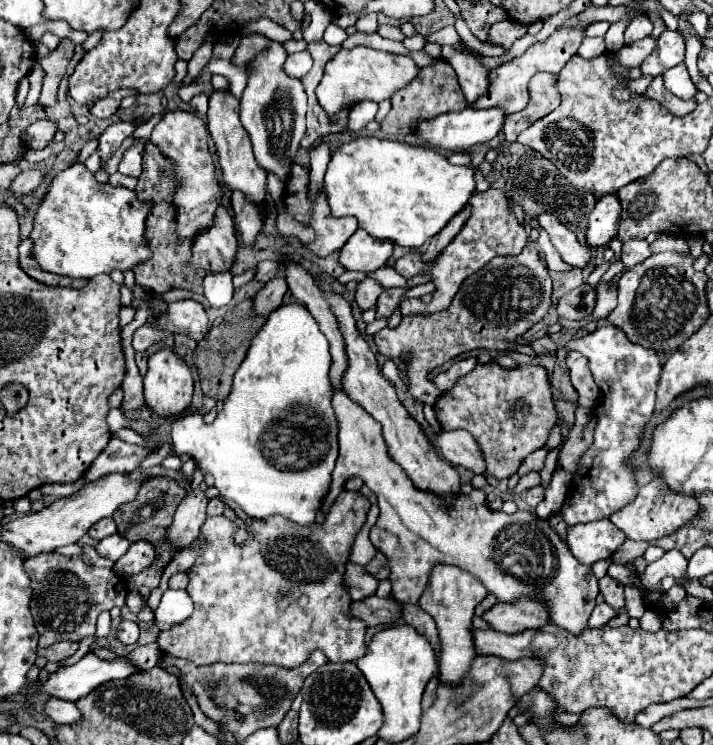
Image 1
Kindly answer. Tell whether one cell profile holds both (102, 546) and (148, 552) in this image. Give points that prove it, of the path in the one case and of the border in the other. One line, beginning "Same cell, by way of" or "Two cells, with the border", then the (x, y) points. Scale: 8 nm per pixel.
Two cells, with the border (116, 562), (128, 551), (128, 548), (130, 547), (131, 543)

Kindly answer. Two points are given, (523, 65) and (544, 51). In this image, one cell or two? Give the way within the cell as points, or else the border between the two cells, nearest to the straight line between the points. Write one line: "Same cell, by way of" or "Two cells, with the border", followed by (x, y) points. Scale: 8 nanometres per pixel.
Same cell, by way of (533, 59)

